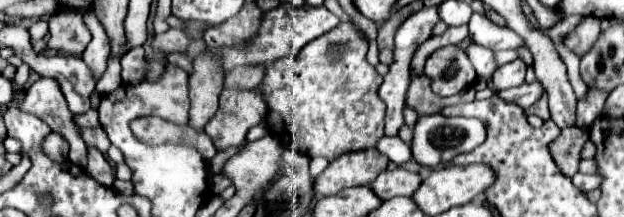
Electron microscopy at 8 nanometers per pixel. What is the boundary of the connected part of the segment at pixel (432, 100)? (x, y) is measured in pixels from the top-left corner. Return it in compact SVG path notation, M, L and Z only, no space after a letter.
M411 75L411 85L407 89L405 103L407 103L407 107L415 109L419 115L433 115L433 113L441 113L449 105L474 101L475 95L476 90L470 87L453 97L439 97L431 91L431 83L427 83L427 77Z

